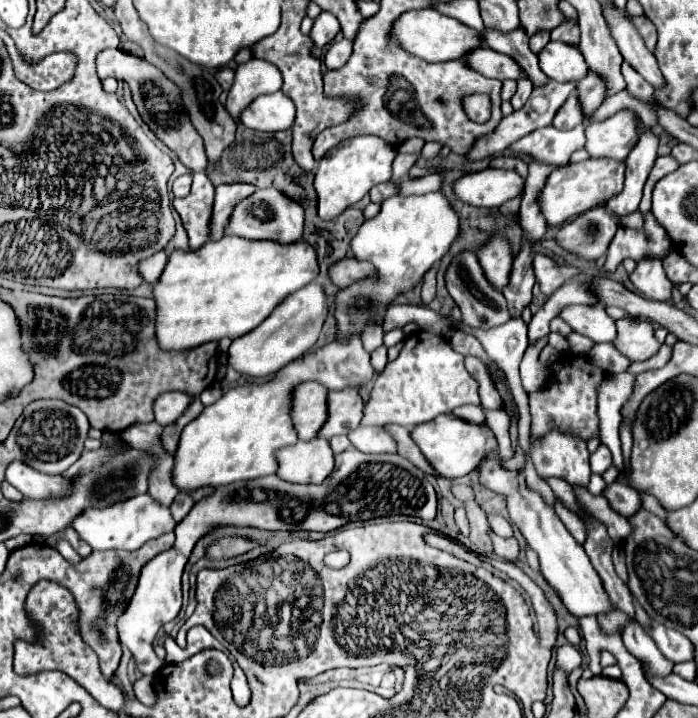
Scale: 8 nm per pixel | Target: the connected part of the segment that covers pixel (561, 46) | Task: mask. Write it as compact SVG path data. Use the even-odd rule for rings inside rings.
M550 41L538 55L540 69L554 81L580 81L586 77L588 67L578 47L562 41Z

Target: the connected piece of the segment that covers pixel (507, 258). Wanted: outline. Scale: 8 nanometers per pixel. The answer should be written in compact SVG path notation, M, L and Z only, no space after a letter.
M496 239L490 241L488 245L484 245L478 251L478 261L482 265L482 269L486 271L486 277L490 279L490 283L494 283L494 287L502 289L508 283L508 275L510 275L510 263L512 263L512 251L510 245L504 239Z

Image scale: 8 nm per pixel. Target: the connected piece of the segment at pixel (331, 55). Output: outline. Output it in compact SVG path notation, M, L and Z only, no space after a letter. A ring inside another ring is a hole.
M342 39L338 43L334 43L326 55L324 55L324 65L328 69L340 69L352 55L352 43L348 39Z

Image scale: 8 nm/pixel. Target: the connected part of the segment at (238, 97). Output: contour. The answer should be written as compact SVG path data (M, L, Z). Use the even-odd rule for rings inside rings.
M250 59L236 67L236 79L226 99L226 111L236 119L258 95L276 93L280 87L282 75L274 65L262 59Z

